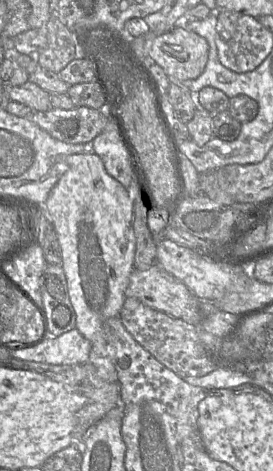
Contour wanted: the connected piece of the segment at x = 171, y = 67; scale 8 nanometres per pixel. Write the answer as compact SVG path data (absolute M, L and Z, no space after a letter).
M175 27L159 36L150 35L150 31L140 36L145 36L145 51L153 62L164 70L170 83L197 79L205 70L209 56L209 44L195 32L184 27Z

